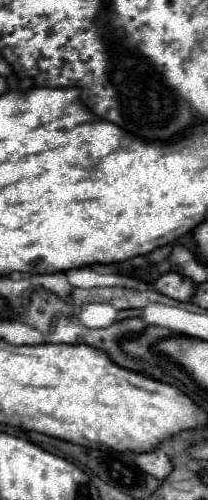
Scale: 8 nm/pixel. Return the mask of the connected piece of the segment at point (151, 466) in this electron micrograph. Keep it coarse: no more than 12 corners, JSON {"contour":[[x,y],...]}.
{"contour":[[157,447],[135,453],[145,473],[163,479],[171,473],[167,455]]}

